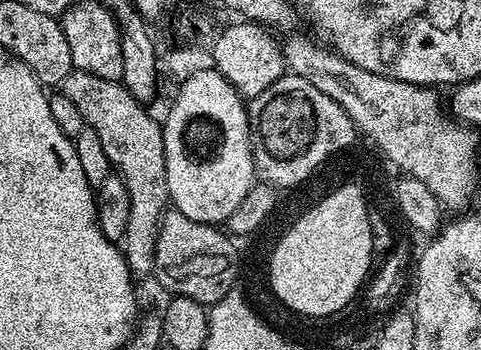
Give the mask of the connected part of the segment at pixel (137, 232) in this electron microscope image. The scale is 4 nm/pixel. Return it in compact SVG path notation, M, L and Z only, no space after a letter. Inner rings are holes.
M74 68L59 87L60 93L65 94L77 105L79 112L83 112L86 126L95 128L99 141L103 144L103 152L107 152L110 167L121 175L127 184L127 194L131 196L131 216L127 219L127 232L120 240L121 253L125 255L129 270L134 279L149 278L153 273L155 260L155 244L157 243L157 229L161 227L161 218L170 209L169 189L167 188L167 164L165 163L165 149L163 148L163 126L148 114L146 103L135 100L131 92L120 81L103 80L103 76L95 76L91 72L83 72Z

